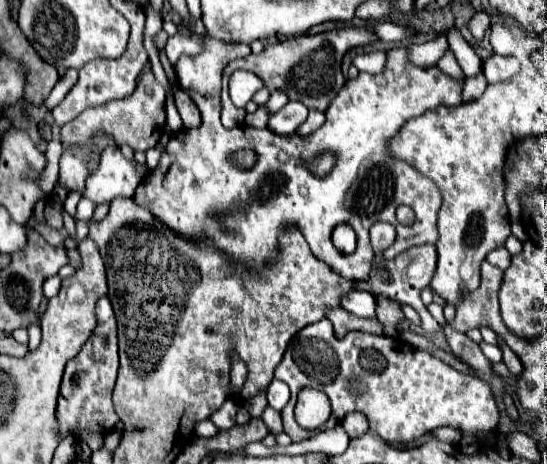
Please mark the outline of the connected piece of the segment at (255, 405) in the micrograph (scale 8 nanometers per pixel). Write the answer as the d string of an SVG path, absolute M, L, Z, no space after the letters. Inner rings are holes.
M262 391L258 397L248 399L244 405L246 405L246 409L248 409L248 413L250 413L252 417L260 417L260 415L262 415L262 411L264 411L264 407L266 407L266 397L264 397L264 391Z

